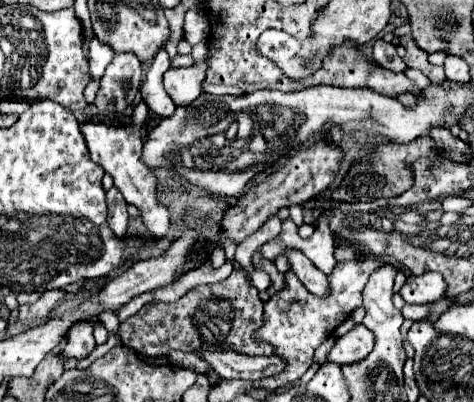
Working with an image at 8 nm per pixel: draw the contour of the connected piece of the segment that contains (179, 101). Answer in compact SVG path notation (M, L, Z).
M202 60L198 66L192 68L170 68L162 82L170 98L176 106L188 106L200 96L200 84L204 82L206 62Z

